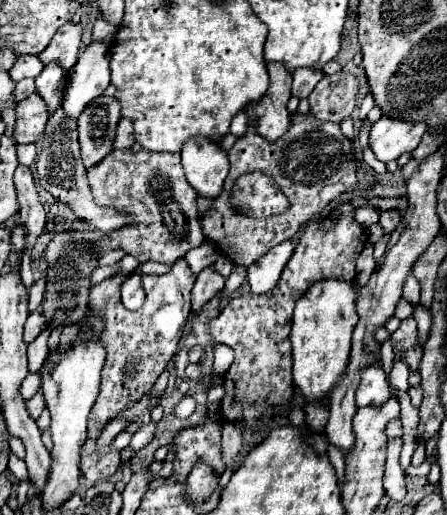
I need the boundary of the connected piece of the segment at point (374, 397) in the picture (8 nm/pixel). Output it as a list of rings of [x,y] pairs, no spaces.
[[[375,361],[371,367],[363,369],[363,373],[361,373],[361,385],[355,393],[357,407],[383,405],[389,397],[391,397],[389,381],[381,369],[381,363]]]

